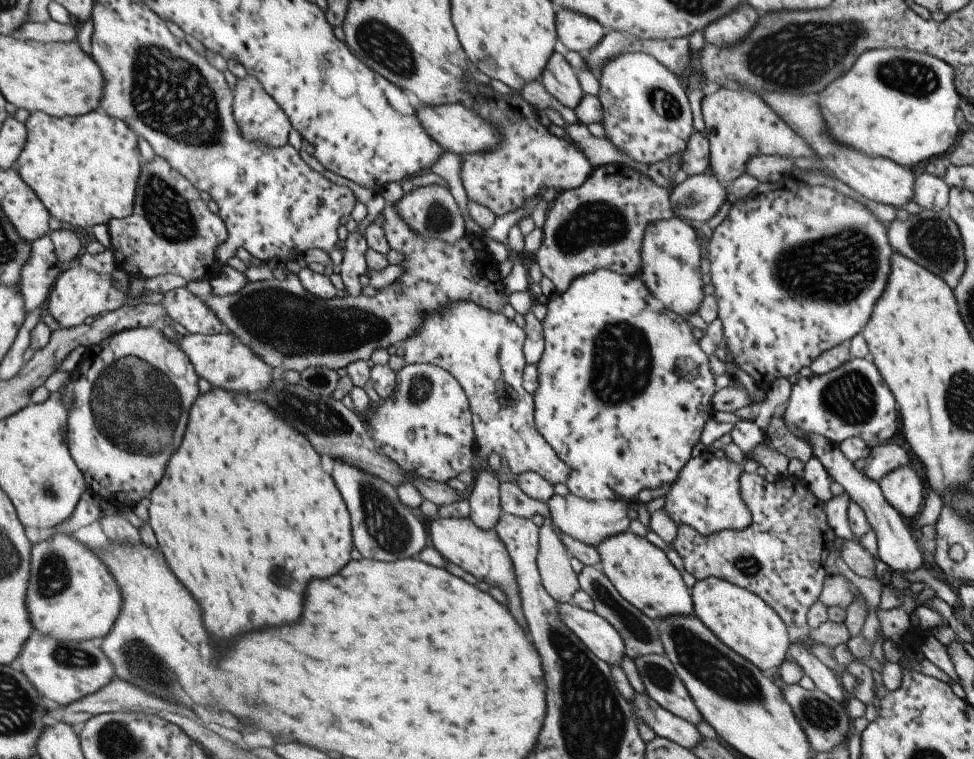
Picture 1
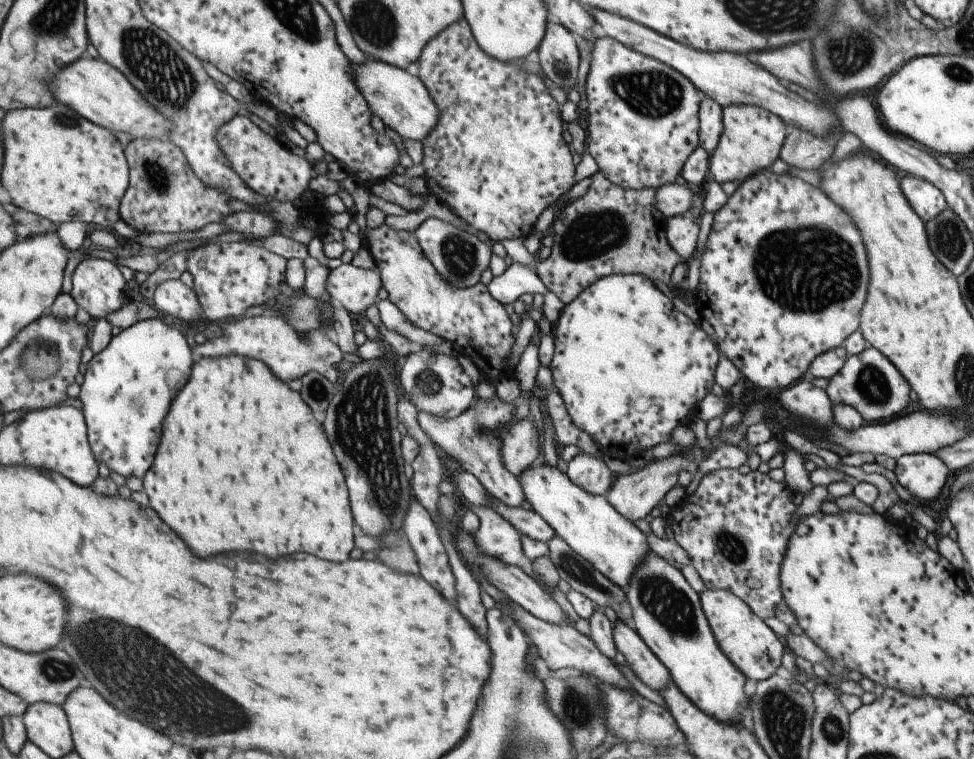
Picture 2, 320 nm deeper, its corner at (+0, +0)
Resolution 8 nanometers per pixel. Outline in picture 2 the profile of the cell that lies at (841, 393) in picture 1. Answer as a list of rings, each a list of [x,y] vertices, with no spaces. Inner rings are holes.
[[[866,347],[855,356],[847,356],[839,372],[831,376],[823,390],[831,405],[847,404],[859,412],[864,422],[881,423],[885,418],[893,418],[909,402],[909,384],[901,378],[895,366],[885,356],[872,347]]]

